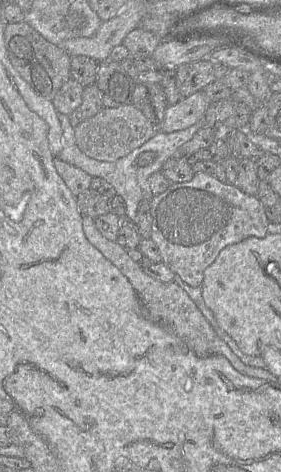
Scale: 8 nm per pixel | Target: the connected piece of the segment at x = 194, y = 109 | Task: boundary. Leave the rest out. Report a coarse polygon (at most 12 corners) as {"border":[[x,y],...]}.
{"border":[[203,90],[167,106],[161,130],[171,133],[203,119]]}

